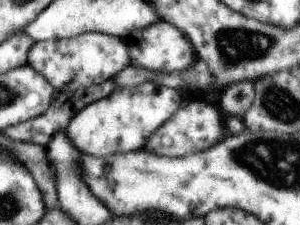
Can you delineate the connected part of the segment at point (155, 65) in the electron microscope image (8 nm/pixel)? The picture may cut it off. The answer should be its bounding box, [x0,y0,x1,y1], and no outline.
[126,18,194,74]

